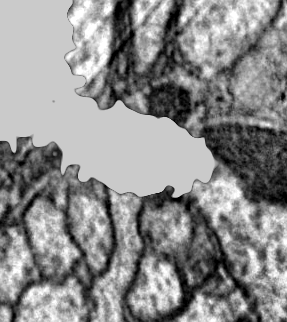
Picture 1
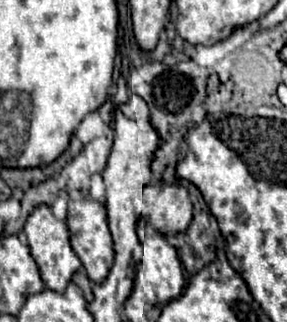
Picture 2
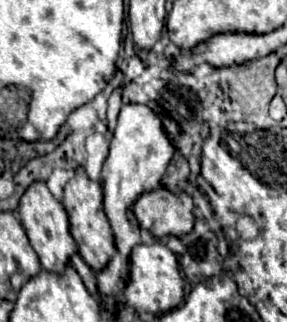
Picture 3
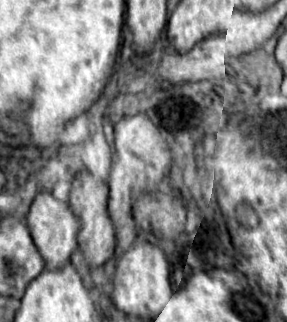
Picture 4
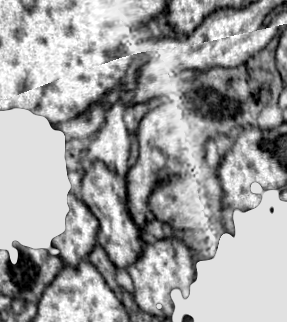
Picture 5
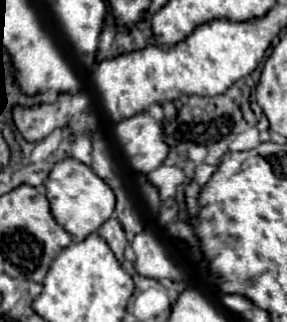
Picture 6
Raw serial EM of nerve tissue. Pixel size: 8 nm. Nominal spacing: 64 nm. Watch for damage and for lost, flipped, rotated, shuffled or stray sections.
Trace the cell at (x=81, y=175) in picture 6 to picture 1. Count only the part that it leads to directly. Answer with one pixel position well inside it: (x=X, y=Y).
(x=56, y=255)

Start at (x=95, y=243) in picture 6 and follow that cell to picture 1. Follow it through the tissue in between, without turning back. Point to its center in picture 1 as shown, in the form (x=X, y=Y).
(x=54, y=316)

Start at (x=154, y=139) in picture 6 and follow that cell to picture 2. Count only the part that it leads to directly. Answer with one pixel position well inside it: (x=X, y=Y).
(x=132, y=171)

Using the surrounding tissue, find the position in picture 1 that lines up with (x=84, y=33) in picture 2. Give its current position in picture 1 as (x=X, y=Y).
(x=84, y=20)

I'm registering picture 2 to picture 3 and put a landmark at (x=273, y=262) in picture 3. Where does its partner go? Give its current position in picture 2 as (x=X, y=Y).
(x=271, y=250)

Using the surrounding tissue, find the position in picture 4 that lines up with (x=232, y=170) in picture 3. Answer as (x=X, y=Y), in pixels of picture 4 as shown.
(x=237, y=153)

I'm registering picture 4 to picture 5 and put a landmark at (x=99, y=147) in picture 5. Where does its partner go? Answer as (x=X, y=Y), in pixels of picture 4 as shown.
(x=84, y=155)

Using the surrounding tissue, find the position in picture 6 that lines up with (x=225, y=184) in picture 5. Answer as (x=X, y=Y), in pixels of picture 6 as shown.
(x=201, y=195)

